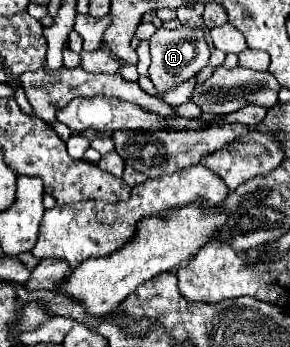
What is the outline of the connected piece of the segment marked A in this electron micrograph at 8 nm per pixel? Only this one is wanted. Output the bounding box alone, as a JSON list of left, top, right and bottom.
[148,26,210,92]

